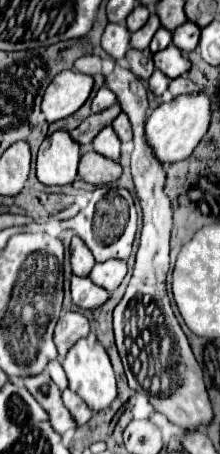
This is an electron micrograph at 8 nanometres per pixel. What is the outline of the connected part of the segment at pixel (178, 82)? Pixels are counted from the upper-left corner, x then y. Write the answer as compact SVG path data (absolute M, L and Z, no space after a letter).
M174 78L172 82L170 82L170 86L168 86L168 90L170 90L170 94L172 96L180 96L180 94L192 94L194 92L194 82L190 80L190 78Z

